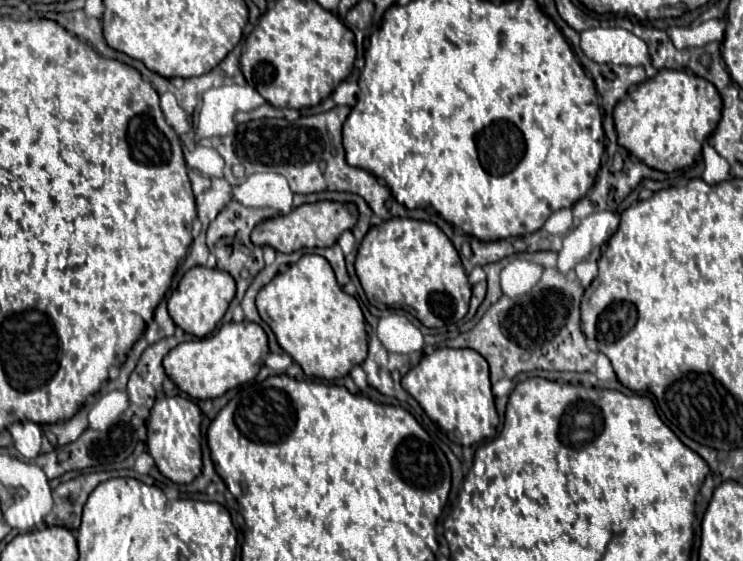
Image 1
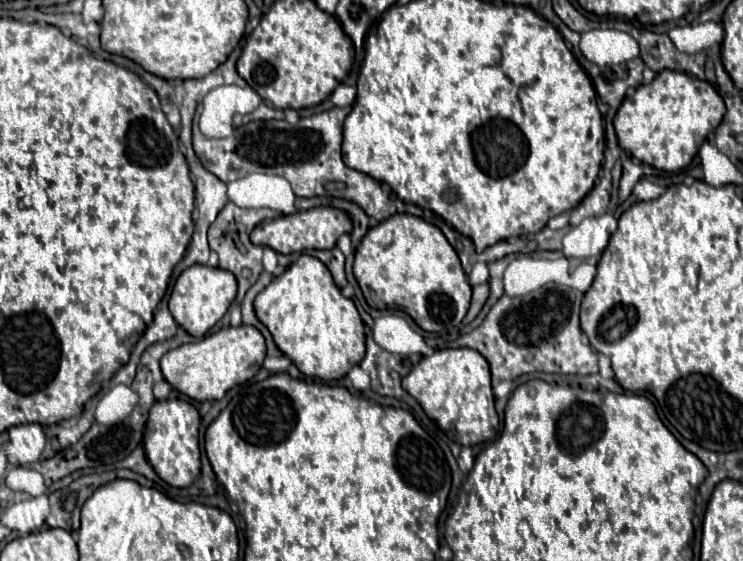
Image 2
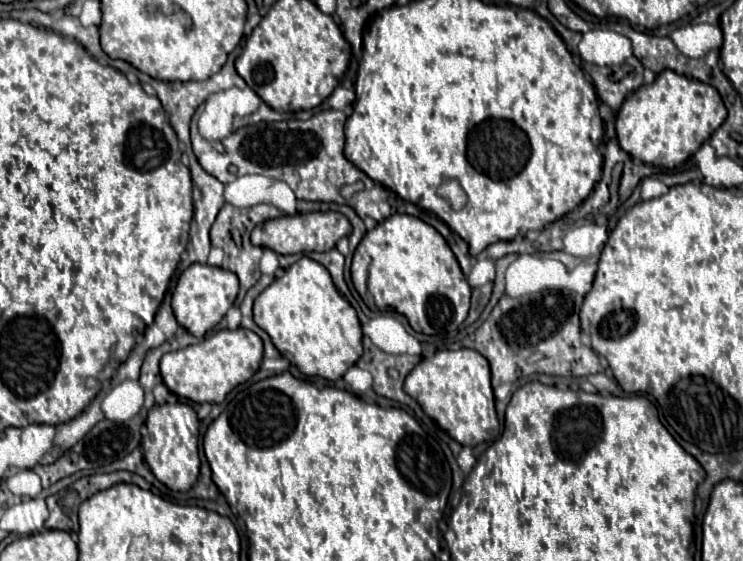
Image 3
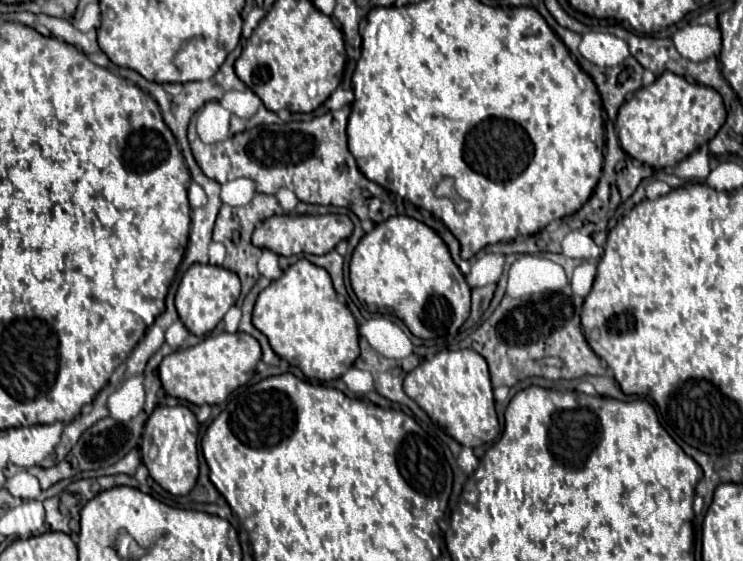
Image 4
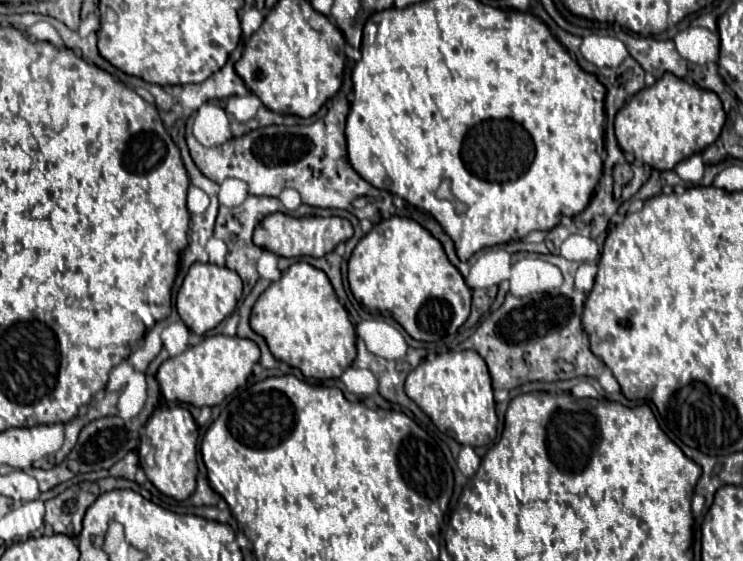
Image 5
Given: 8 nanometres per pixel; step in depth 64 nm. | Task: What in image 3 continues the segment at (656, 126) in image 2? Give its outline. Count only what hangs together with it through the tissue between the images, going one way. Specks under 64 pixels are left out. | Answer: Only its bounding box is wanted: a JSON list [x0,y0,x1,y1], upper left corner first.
[616,70,726,170]

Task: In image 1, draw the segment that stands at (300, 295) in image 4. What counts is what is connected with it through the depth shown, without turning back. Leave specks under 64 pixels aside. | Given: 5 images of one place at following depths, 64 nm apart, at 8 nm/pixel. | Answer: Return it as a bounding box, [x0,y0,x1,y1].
[256,254,368,378]

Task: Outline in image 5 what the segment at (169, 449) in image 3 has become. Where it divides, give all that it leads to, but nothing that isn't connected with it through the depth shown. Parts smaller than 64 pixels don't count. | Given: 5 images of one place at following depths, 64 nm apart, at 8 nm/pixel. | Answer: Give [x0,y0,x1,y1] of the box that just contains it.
[138,408,198,500]

